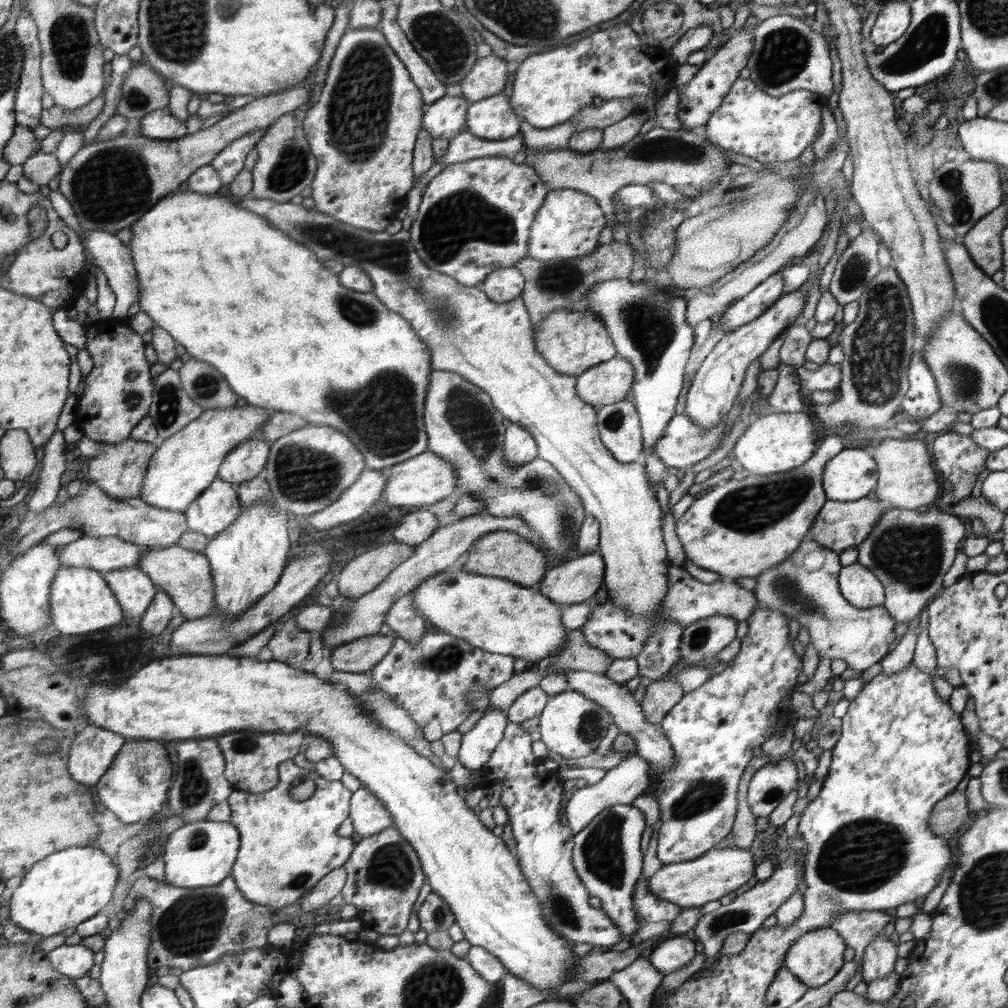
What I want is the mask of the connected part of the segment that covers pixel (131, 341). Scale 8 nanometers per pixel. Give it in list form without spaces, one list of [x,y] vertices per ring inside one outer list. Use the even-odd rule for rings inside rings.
[[[114,320],[98,322],[98,326],[91,324],[88,329],[87,350],[95,362],[91,373],[87,376],[86,386],[78,401],[77,421],[83,427],[85,437],[92,438],[100,443],[122,443],[132,437],[134,430],[151,413],[155,384],[152,380],[152,365],[146,358],[146,340],[130,325],[122,325]],[[137,372],[136,379],[130,380],[128,376]]]

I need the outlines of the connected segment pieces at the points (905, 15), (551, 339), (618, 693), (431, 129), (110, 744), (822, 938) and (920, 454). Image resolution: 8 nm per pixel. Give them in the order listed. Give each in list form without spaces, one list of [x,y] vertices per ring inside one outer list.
[[[895,1],[884,4],[876,24],[870,32],[870,40],[879,49],[896,42],[911,26],[913,12],[910,3]]]
[[[555,310],[539,326],[534,326],[534,339],[536,350],[547,359],[555,371],[562,374],[578,376],[593,366],[618,356],[614,340],[607,333],[601,317],[592,310]]]
[[[562,667],[561,672],[567,678],[567,690],[580,691],[589,699],[594,699],[609,714],[612,714],[614,724],[631,736],[636,744],[635,752],[640,758],[644,758],[650,762],[654,767],[666,767],[671,769],[675,765],[674,751],[670,741],[666,738],[662,727],[659,724],[652,724],[646,720],[642,714],[641,704],[634,699],[633,694],[628,690],[624,684],[611,681],[602,673],[597,673],[589,670],[572,670],[570,667]]]
[[[446,96],[426,105],[422,130],[427,130],[433,139],[454,138],[467,126],[467,110],[470,105],[461,96]]]
[[[88,724],[72,747],[70,768],[76,780],[98,785],[115,764],[128,738],[107,728]]]
[[[830,927],[812,930],[802,935],[791,950],[788,950],[783,967],[792,972],[808,988],[827,985],[836,974],[839,974],[840,968],[843,968],[846,944],[842,937],[838,931]]]
[[[881,439],[873,445],[871,454],[879,466],[877,499],[884,500],[892,508],[903,510],[917,510],[934,503],[941,486],[938,486],[936,474],[930,464],[930,454],[922,440]]]

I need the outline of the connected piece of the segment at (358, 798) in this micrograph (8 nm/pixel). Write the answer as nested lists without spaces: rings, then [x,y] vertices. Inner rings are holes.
[[[359,787],[351,800],[351,817],[354,832],[362,838],[378,834],[394,824],[393,815],[372,790]]]

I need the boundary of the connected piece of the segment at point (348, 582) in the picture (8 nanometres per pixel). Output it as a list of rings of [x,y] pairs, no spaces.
[[[389,542],[354,558],[338,578],[340,598],[358,598],[371,593],[399,565],[411,558],[416,545]]]

